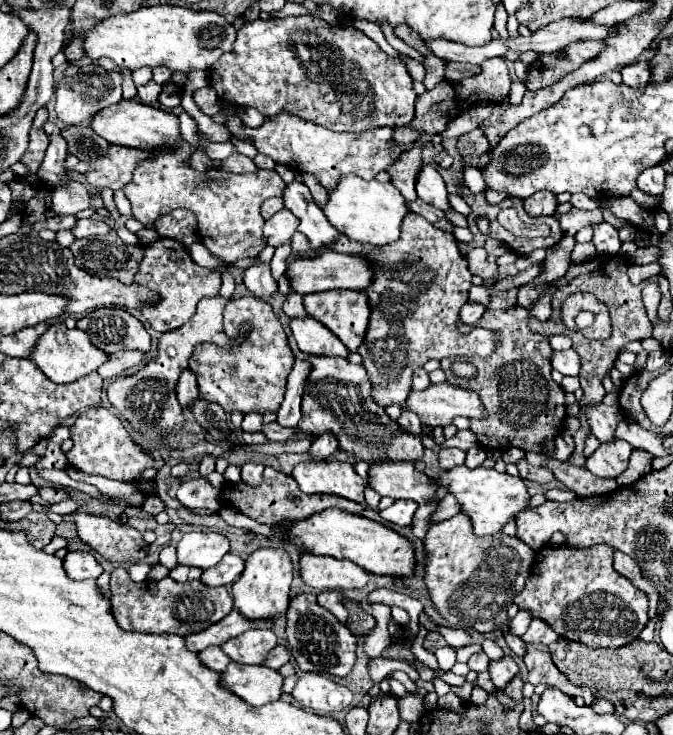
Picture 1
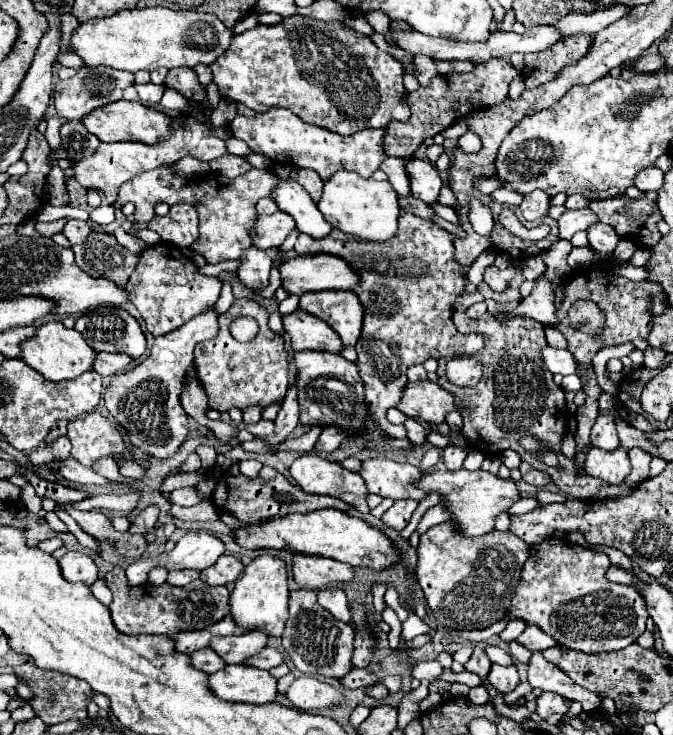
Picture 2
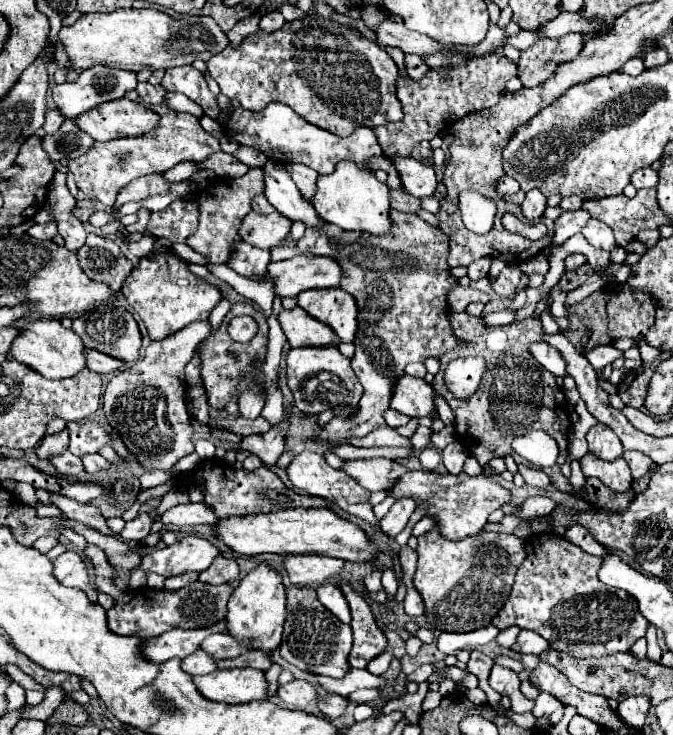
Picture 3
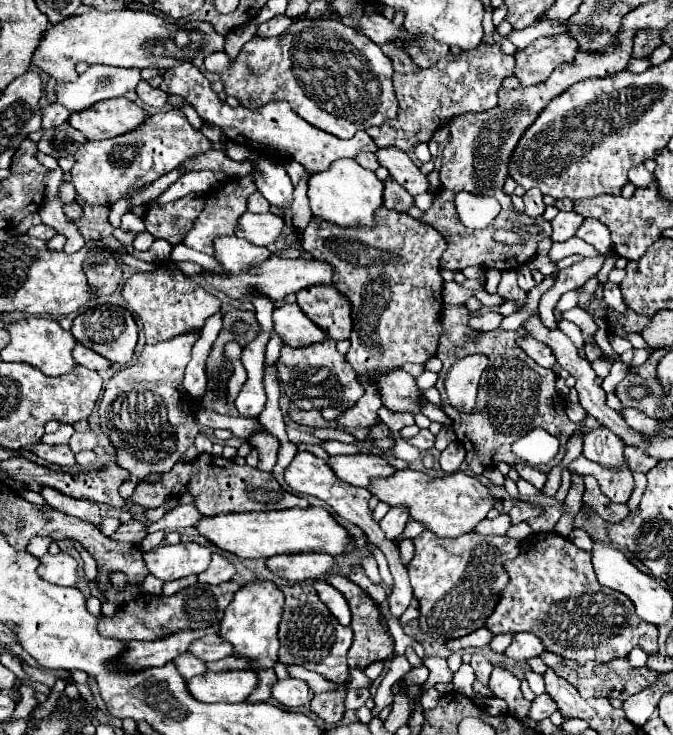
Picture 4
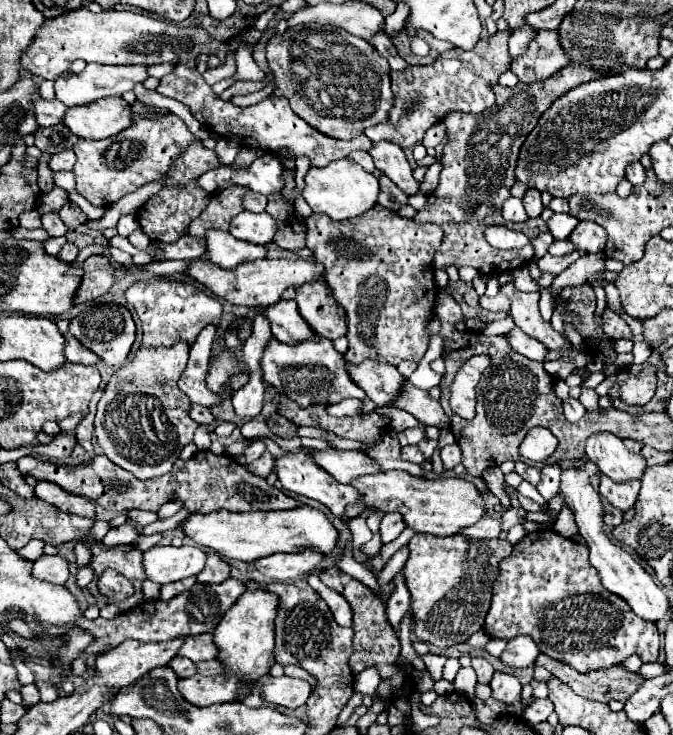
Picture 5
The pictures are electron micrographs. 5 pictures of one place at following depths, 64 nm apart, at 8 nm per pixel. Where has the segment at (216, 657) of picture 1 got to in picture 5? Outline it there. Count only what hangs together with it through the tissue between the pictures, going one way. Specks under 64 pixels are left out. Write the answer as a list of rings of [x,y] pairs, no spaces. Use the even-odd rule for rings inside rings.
[[[176,656],[174,660],[170,660],[168,666],[174,670],[174,674],[176,674],[178,678],[188,678],[188,676],[196,674],[196,664],[194,664],[192,660],[184,658],[184,656]]]

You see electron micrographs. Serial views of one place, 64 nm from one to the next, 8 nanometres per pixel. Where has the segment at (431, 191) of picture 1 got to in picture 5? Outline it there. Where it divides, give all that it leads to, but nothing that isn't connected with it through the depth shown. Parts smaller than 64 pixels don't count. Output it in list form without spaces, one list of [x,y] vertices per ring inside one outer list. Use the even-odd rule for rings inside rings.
[[[376,142],[368,150],[368,154],[374,160],[374,166],[388,176],[404,194],[416,194],[420,190],[420,184],[412,176],[412,168],[402,152],[400,146],[392,142]]]

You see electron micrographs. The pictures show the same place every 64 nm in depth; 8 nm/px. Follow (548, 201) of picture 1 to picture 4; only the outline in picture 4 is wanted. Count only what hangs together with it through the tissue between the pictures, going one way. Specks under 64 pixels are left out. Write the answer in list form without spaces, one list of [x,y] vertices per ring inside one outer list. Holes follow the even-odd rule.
[[[530,188],[526,194],[524,194],[524,204],[526,204],[526,214],[530,218],[538,218],[542,216],[544,212],[544,202],[542,202],[542,194],[538,192],[538,188]]]

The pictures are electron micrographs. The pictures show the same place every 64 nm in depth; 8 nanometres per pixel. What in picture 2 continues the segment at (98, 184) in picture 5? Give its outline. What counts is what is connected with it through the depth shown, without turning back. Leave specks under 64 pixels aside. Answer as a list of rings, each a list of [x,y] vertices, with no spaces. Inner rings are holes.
[[[174,116],[172,122],[170,122],[170,128],[174,130],[174,134],[170,138],[158,140],[156,144],[150,144],[150,146],[142,144],[142,142],[100,144],[100,148],[96,148],[96,152],[92,156],[84,156],[84,158],[80,158],[80,160],[70,164],[70,168],[74,170],[74,178],[86,190],[96,190],[96,192],[106,196],[108,204],[114,204],[118,188],[124,182],[128,182],[130,178],[134,178],[136,174],[142,174],[146,170],[154,170],[158,166],[172,166],[176,160],[184,158],[186,154],[198,158],[198,160],[204,160],[204,162],[226,154],[224,140],[220,140],[212,130],[204,128],[204,124],[198,122],[192,116],[186,116],[184,120]]]

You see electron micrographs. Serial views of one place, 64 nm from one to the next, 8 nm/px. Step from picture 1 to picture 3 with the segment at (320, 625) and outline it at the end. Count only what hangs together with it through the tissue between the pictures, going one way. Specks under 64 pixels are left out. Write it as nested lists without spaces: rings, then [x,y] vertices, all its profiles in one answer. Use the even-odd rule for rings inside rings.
[[[290,586],[286,590],[286,596],[288,616],[282,632],[280,656],[304,672],[342,678],[350,670],[348,654],[352,648],[352,628],[340,622],[332,612],[328,612],[320,604],[312,586]]]

